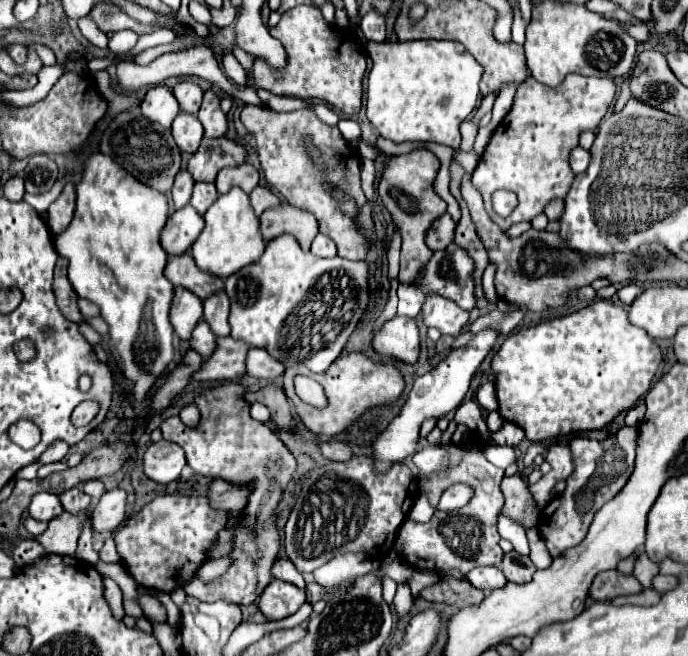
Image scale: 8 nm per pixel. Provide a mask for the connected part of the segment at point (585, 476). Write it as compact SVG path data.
M622 425L618 431L610 431L610 435L600 441L588 437L574 437L570 441L570 449L576 455L576 469L566 479L564 493L552 499L538 515L538 531L552 557L558 557L566 549L578 545L586 537L594 513L626 485L634 471L638 435L640 425Z

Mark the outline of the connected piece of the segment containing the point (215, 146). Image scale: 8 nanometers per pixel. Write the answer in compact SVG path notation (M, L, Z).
M222 137L222 139L206 139L202 141L200 149L188 161L188 171L192 173L194 181L214 181L218 171L230 165L242 163L246 151L242 145Z

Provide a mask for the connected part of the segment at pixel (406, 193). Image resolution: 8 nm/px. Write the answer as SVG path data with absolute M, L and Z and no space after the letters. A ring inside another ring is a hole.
M414 149L406 155L396 155L388 161L384 175L378 183L378 195L386 209L392 213L392 219L400 225L402 235L402 259L400 259L400 275L398 279L402 283L416 281L416 273L428 257L432 257L432 251L426 247L424 237L430 225L446 213L446 203L434 193L432 183L440 169L438 157L428 149Z

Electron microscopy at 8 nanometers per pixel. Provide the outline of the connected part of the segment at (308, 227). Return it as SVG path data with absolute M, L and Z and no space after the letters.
M282 203L278 207L270 207L262 213L260 233L262 233L264 241L270 241L284 233L290 233L296 237L300 247L304 251L308 251L312 239L318 233L318 221L312 213Z

